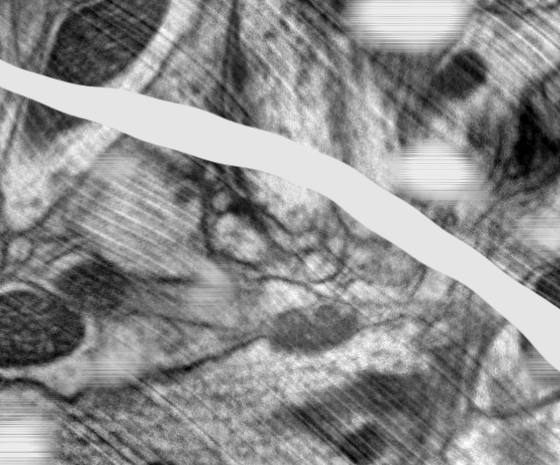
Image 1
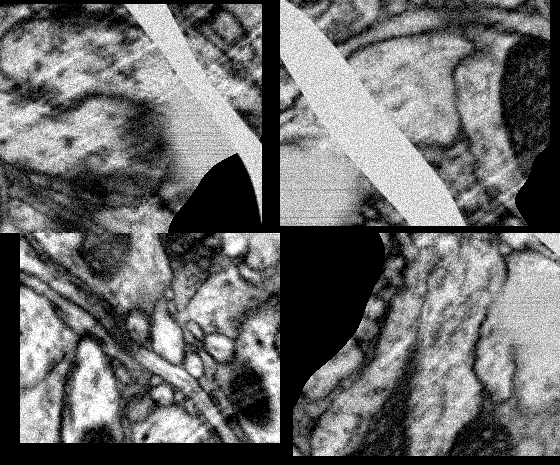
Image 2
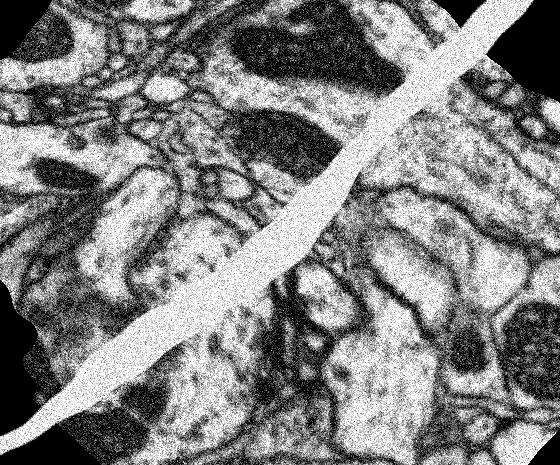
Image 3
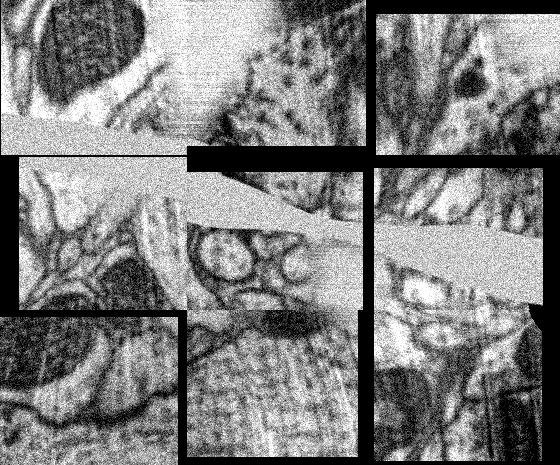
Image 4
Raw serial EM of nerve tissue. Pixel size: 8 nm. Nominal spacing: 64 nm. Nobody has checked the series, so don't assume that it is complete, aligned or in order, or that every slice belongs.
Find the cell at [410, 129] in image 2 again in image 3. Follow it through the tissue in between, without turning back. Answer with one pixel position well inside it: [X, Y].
[382, 380]

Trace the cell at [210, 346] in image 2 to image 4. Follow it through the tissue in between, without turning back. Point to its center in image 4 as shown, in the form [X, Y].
[424, 194]

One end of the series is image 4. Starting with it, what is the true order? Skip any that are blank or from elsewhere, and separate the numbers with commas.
4, 1, 3, 2

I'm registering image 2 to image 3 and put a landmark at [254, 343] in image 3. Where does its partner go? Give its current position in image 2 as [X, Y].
[74, 30]

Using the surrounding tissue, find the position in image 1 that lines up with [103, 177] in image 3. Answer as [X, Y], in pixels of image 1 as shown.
[424, 128]

